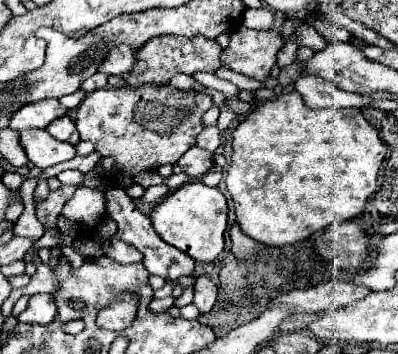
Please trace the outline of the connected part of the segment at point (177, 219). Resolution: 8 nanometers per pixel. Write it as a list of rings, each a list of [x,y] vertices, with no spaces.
[[[187,182],[175,190],[151,212],[155,232],[171,246],[189,254],[193,260],[213,262],[223,250],[223,234],[227,228],[227,200],[219,188],[209,188],[203,182]]]

